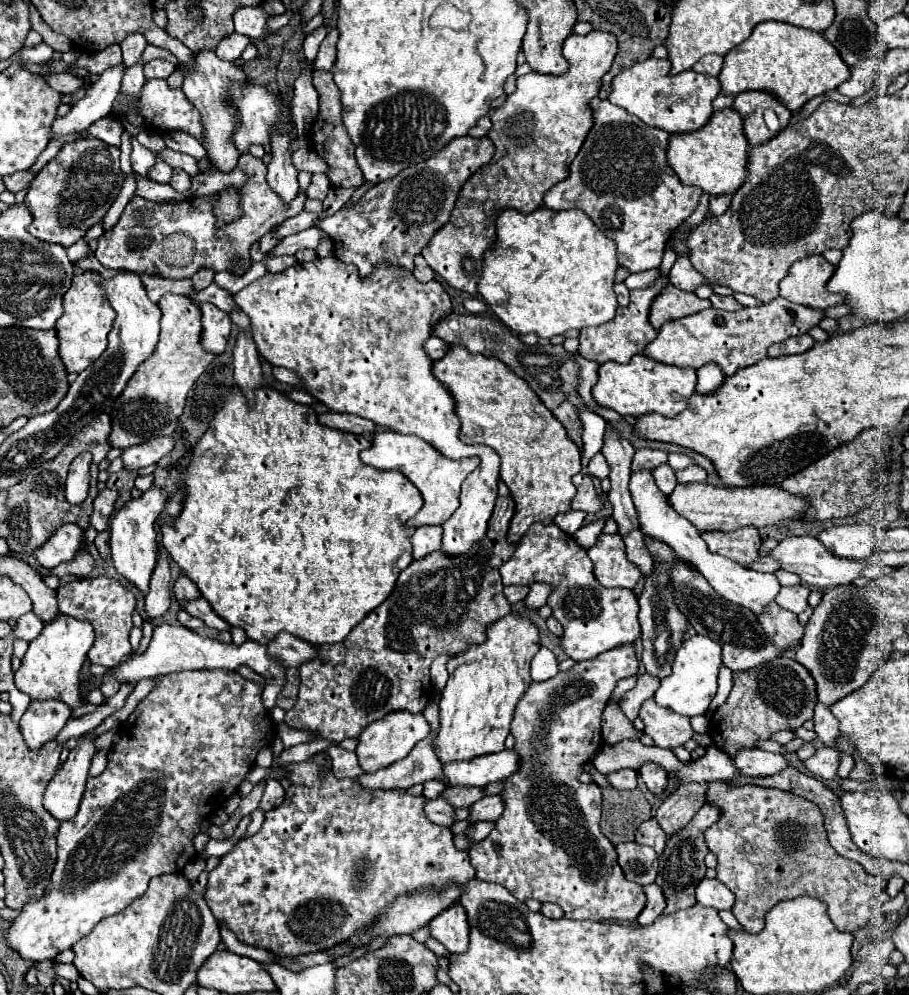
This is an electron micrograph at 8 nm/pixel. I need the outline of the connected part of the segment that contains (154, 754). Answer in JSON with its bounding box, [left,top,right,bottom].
[8,671,276,961]

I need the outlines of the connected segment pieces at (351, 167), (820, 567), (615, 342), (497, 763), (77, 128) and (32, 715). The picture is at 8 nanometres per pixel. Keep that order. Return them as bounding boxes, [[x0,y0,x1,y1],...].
[[306,71,364,189],[770,537,868,589],[578,277,668,365],[444,749,520,787],[50,65,124,139],[20,701,72,749]]

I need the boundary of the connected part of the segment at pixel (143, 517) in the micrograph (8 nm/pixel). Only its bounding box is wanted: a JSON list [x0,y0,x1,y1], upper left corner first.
[110,485,168,593]

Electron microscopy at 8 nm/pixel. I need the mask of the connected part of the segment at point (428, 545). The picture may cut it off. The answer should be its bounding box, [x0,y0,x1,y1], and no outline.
[410,525,442,559]

